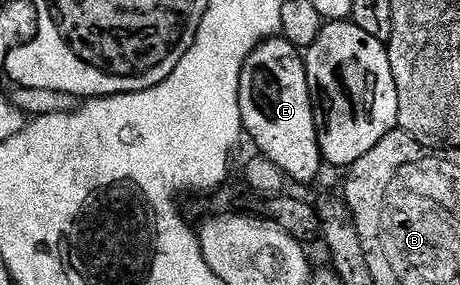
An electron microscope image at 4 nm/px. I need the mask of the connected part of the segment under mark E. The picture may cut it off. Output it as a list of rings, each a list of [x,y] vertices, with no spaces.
[[[284,37],[266,39],[260,43],[243,65],[243,73],[239,81],[239,109],[241,110],[241,125],[246,136],[253,138],[256,150],[265,155],[290,180],[297,183],[309,183],[323,168],[321,150],[317,144],[317,122],[313,112],[313,98],[307,85],[307,69],[302,52],[291,45]]]

